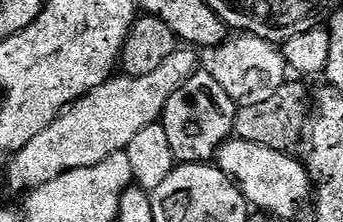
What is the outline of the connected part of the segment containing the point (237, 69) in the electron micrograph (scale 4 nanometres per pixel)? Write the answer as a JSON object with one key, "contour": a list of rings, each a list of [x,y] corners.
{"contour":[[[235,34],[207,55],[210,56],[207,59],[205,56],[204,70],[216,77],[216,85],[220,85],[220,89],[224,89],[238,107],[260,105],[260,101],[272,97],[272,93],[276,93],[276,89],[280,89],[280,85],[288,79],[286,59],[281,50],[267,39],[255,35]]]}

